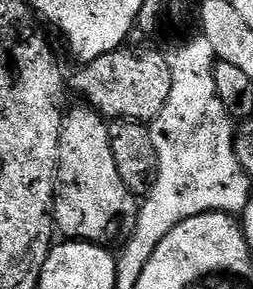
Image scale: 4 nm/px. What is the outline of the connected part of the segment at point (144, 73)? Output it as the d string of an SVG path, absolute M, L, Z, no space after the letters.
M124 47L109 55L101 55L101 59L86 62L80 69L83 70L75 78L70 78L70 88L76 89L90 108L107 119L153 122L157 115L161 115L161 107L165 107L173 87L173 71L168 54L158 53L155 49Z

